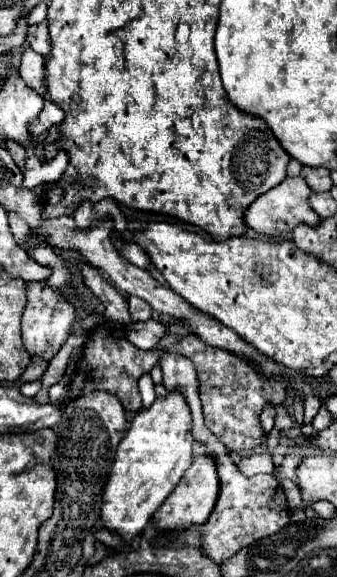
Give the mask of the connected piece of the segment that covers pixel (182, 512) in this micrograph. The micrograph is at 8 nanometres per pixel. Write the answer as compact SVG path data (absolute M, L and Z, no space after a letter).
M195 457L193 465L185 471L185 477L181 477L179 485L153 515L153 527L157 527L159 531L169 531L169 529L189 529L193 525L205 523L217 501L217 489L219 489L217 467L213 457Z

